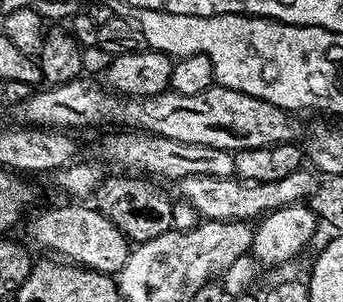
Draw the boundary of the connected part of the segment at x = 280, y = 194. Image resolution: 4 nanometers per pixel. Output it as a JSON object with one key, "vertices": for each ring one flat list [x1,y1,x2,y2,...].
{"vertices":[[302,166,299,170,295,170,295,174,287,174,287,178,279,178,279,182,251,182,238,180,233,176,215,178,203,174,191,174,176,181,175,188,178,192,176,195,187,201,198,217,205,220,248,220,251,222,283,206,308,201,313,191,317,189,318,183,318,173]]}

